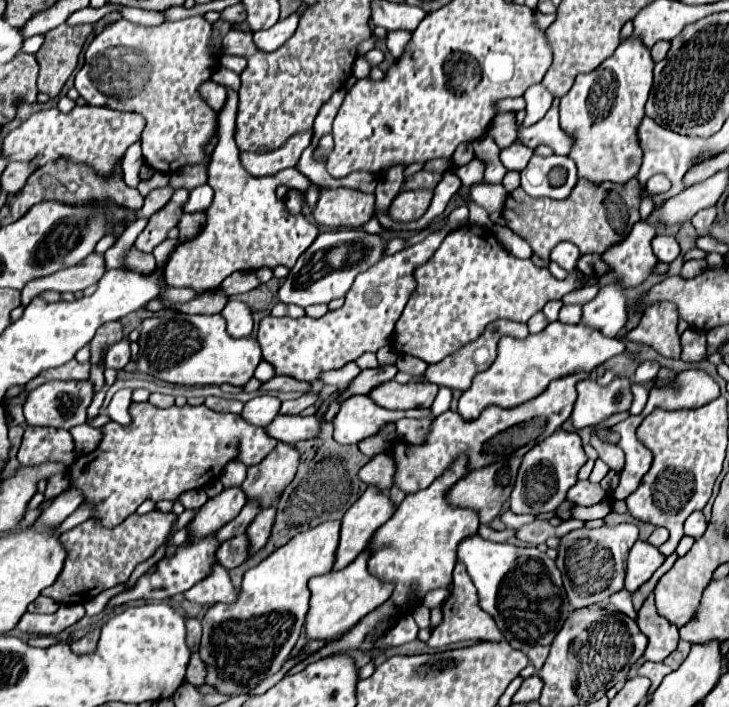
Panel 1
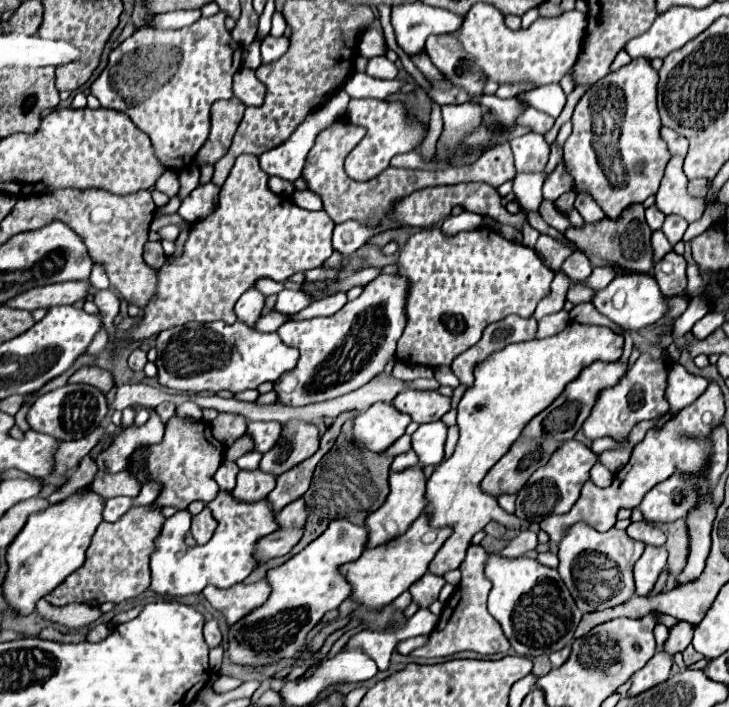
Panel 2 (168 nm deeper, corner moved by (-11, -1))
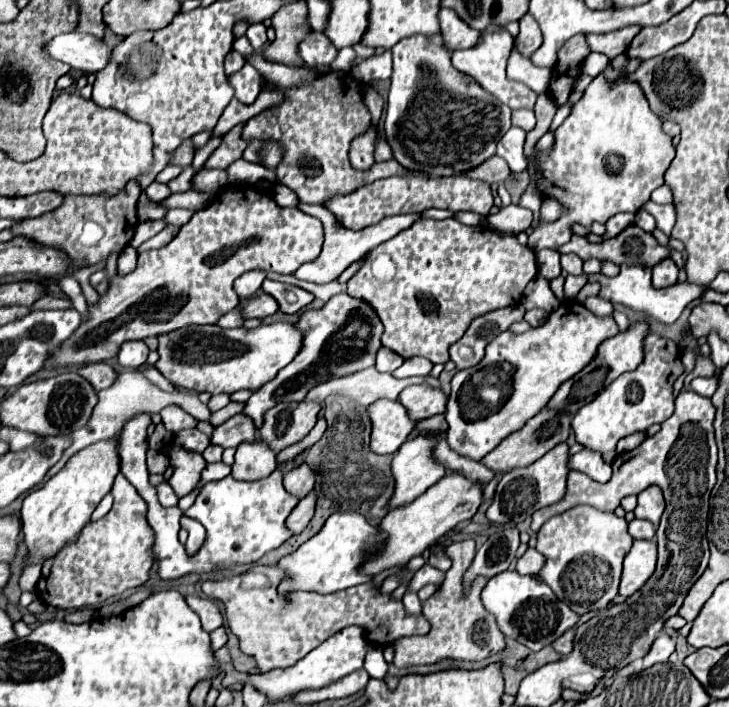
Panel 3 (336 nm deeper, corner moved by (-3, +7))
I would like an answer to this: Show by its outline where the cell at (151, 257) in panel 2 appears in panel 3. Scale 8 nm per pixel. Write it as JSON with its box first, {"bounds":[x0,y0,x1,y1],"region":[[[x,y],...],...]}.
{"bounds":[118,246,138,276],"region":[[[128,246],[128,250],[124,250],[124,254],[120,254],[120,258],[118,258],[118,274],[124,276],[124,274],[132,272],[136,268],[136,264],[138,264],[138,250]]]}

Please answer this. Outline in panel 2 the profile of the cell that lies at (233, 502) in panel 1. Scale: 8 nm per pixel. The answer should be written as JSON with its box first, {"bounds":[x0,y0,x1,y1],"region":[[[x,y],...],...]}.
{"bounds":[232,468,276,502],"region":[[[260,468],[250,472],[242,470],[238,474],[238,482],[232,494],[236,496],[236,500],[256,502],[260,498],[266,498],[274,490],[274,486],[276,486],[276,478],[272,478],[272,474],[264,474]]]}

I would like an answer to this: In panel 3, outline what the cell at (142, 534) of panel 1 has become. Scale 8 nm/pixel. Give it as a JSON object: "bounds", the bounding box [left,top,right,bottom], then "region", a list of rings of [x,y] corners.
{"bounds":[38,474,152,610],"region":[[[124,474],[116,476],[110,494],[114,496],[112,510],[104,518],[88,522],[72,546],[66,546],[52,562],[44,564],[42,580],[38,584],[42,602],[64,610],[82,608],[106,602],[148,580],[152,568],[152,556],[148,554],[148,546],[152,546],[152,528],[146,520],[148,504]]]}

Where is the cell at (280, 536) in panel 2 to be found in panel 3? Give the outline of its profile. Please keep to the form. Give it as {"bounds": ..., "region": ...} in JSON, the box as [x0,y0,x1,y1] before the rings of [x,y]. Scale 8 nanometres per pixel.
{"bounds":[286,494,316,536],"region":[[[308,494],[306,498],[302,498],[302,500],[296,504],[296,508],[292,510],[292,514],[288,516],[286,528],[288,528],[294,536],[300,534],[300,532],[308,526],[310,518],[312,518],[312,514],[314,514],[314,502],[316,502],[314,494]]]}

